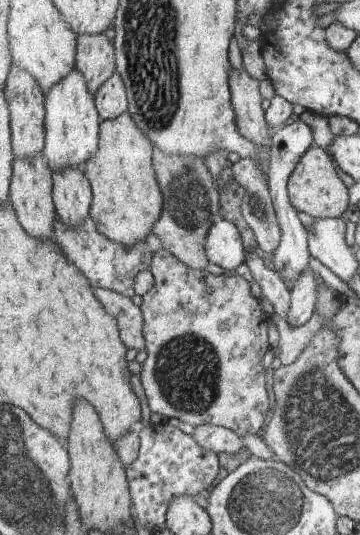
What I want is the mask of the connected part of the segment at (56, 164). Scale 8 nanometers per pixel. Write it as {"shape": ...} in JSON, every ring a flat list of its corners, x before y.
{"shape":[[77,68,46,94,46,147,41,153,50,161,53,173,67,168,85,170,87,162,99,152,103,120,95,97,87,78]]}

